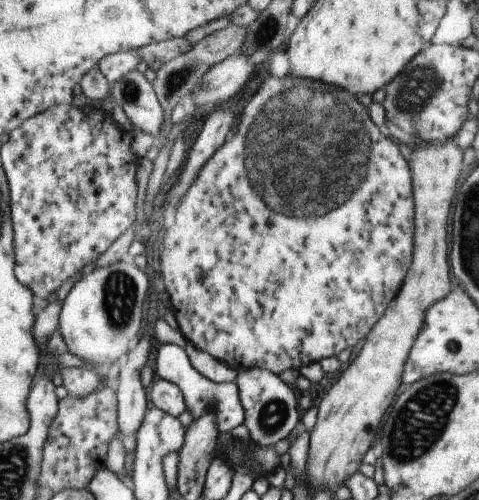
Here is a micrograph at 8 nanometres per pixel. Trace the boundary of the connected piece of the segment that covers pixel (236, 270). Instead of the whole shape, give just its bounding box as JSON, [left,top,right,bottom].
[159,73,414,376]

